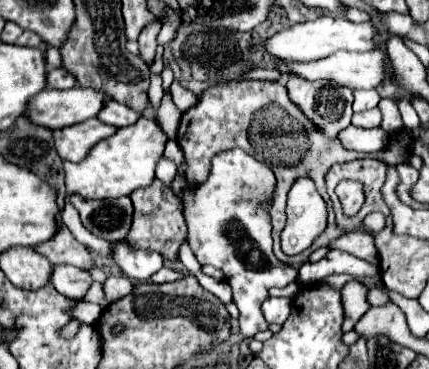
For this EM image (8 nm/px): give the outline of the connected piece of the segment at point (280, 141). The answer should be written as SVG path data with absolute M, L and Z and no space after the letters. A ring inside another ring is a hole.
M252 80L252 82L218 84L218 86L212 86L212 88L204 90L200 100L198 100L198 104L182 114L180 128L178 128L178 144L184 150L184 158L188 162L186 176L188 176L192 186L198 186L198 184L206 182L206 178L210 174L210 160L212 160L212 156L216 156L216 154L220 154L224 150L230 150L230 148L242 148L248 154L252 154L256 160L272 164L272 170L274 170L276 180L278 180L278 184L276 184L276 198L274 198L273 207L270 209L274 254L282 262L292 264L292 266L300 266L304 262L308 262L308 256L316 248L322 248L330 240L342 236L342 232L334 224L332 206L328 206L326 242L312 242L312 246L308 250L304 250L302 254L298 254L298 256L286 256L282 252L282 248L280 248L280 232L282 232L282 228L286 224L284 208L286 208L286 196L288 196L288 190L290 190L292 182L298 176L306 176L306 172L310 172L310 176L314 176L314 180L316 180L316 188L318 188L320 196L322 196L326 204L330 204L324 176L326 176L326 172L334 164L362 160L362 158L378 158L378 160L387 163L388 166L397 166L400 162L404 162L404 158L408 156L410 144L412 144L410 134L404 132L404 130L400 134L396 134L394 144L390 142L382 152L376 152L376 154L356 154L356 152L344 150L342 144L334 144L334 146L326 148L326 140L322 140L322 136L318 136L318 142L288 142L294 134L298 134L302 130L302 124L304 124L304 116L290 102L284 84L270 82L270 80ZM282 112L288 116L286 122L284 122L284 114ZM252 134L258 136L258 138L254 138L254 142L252 142ZM298 156L300 156L300 164L298 164Z

